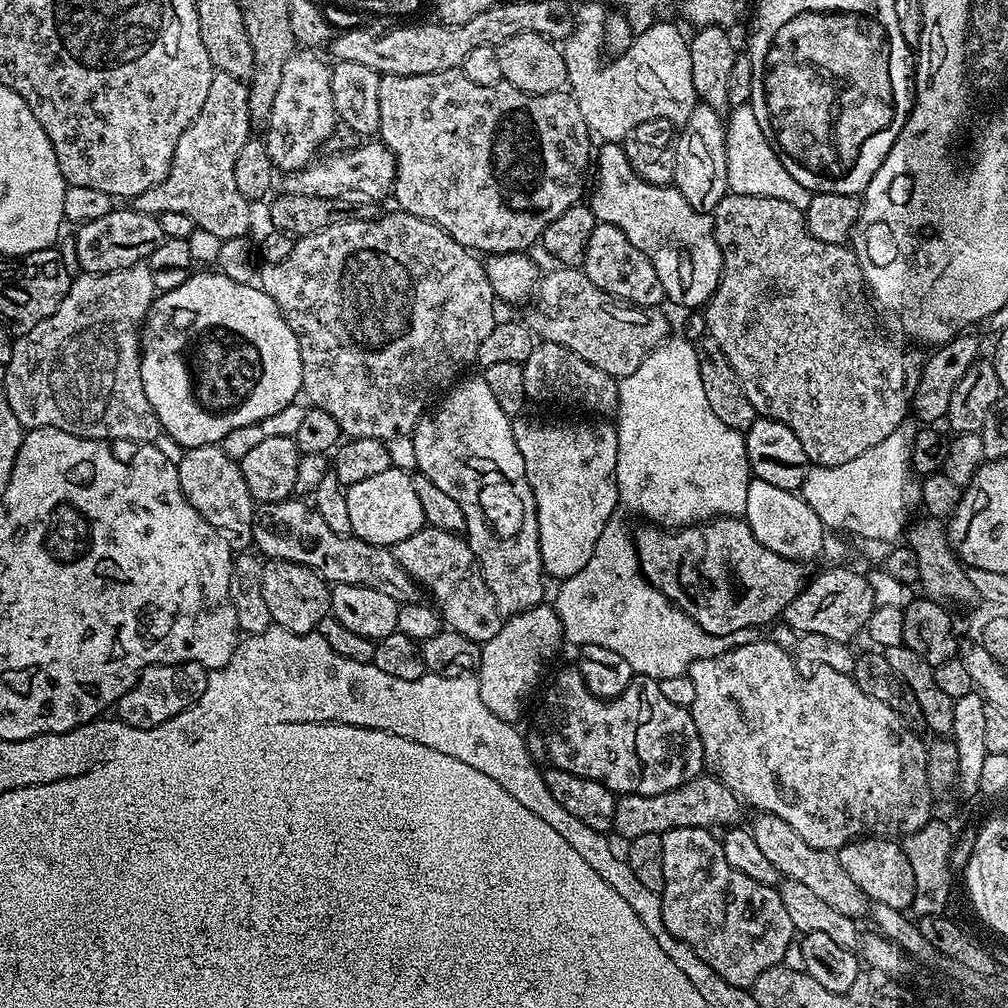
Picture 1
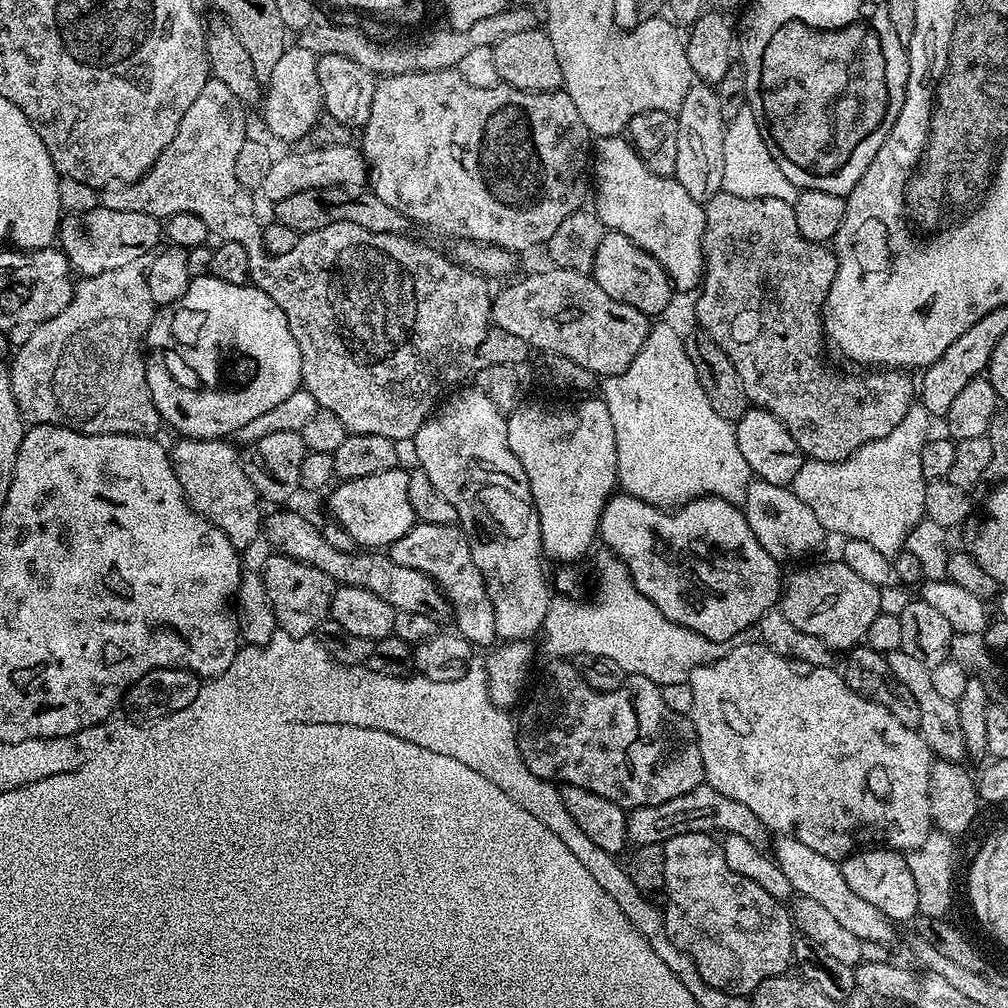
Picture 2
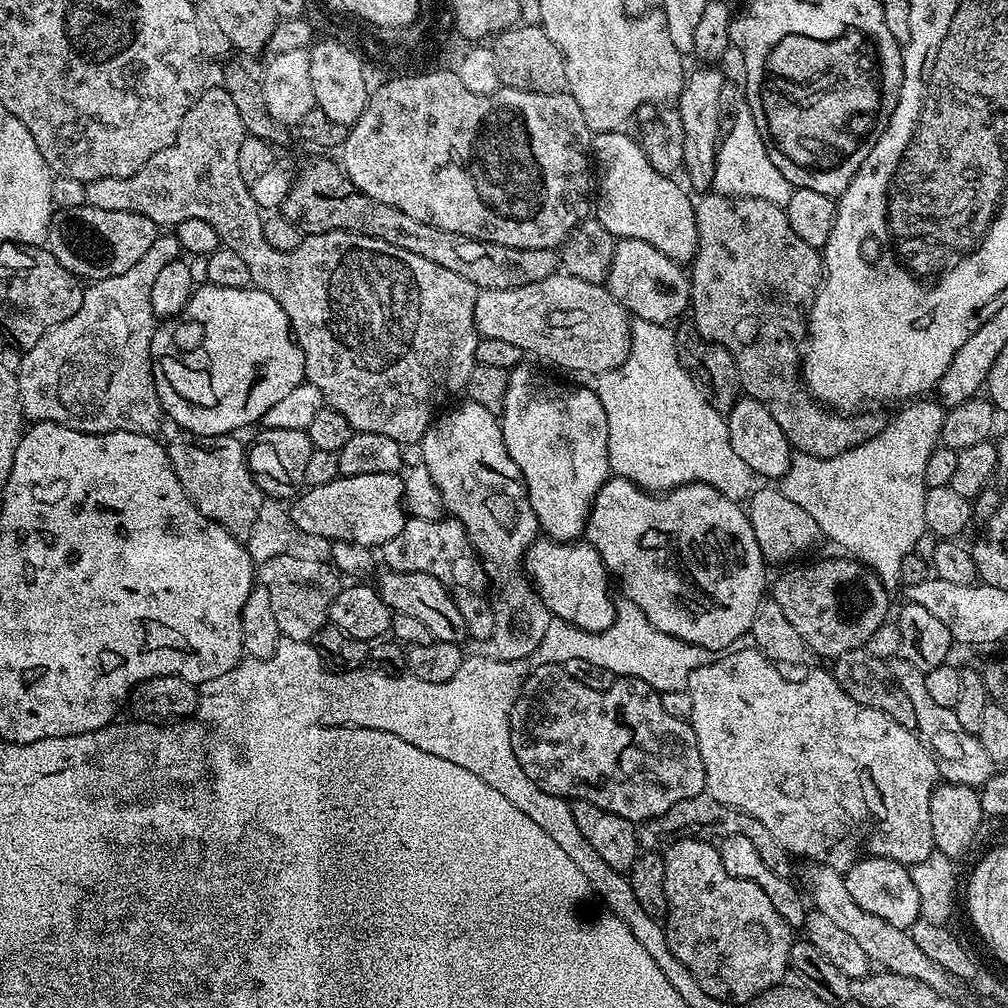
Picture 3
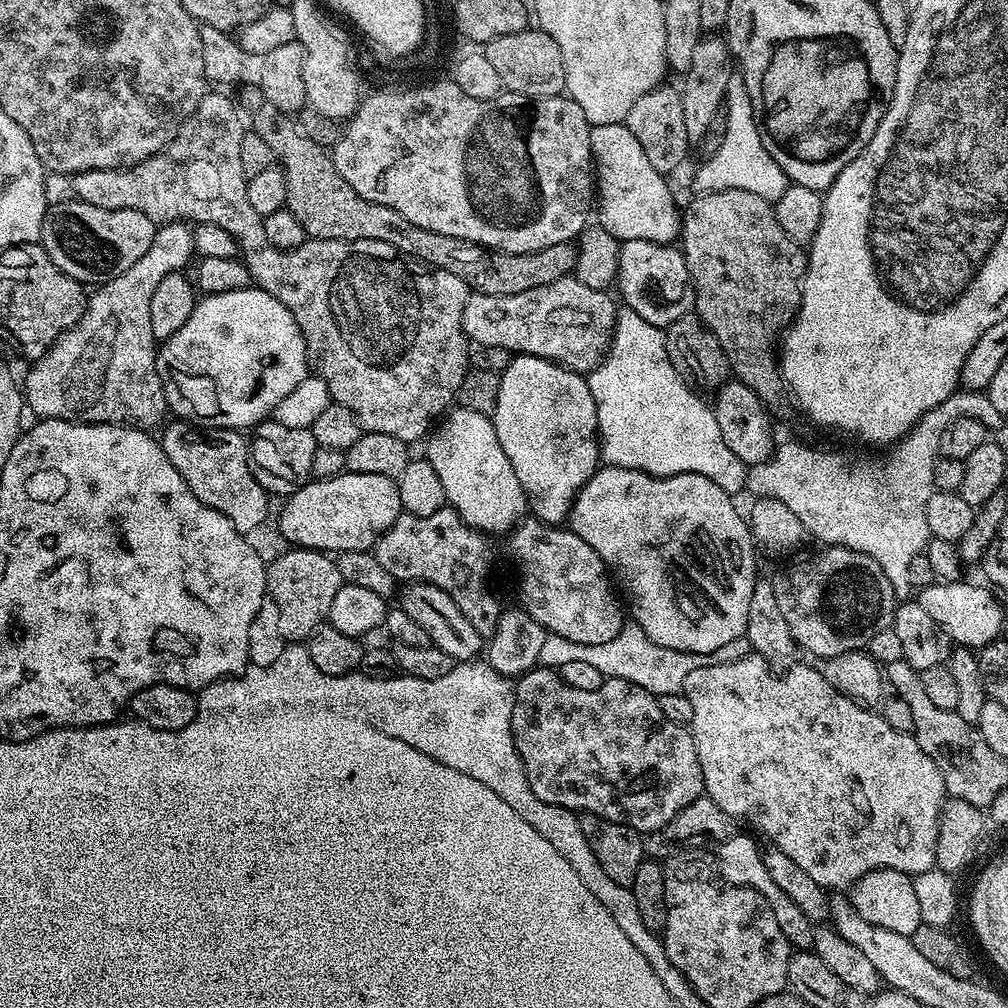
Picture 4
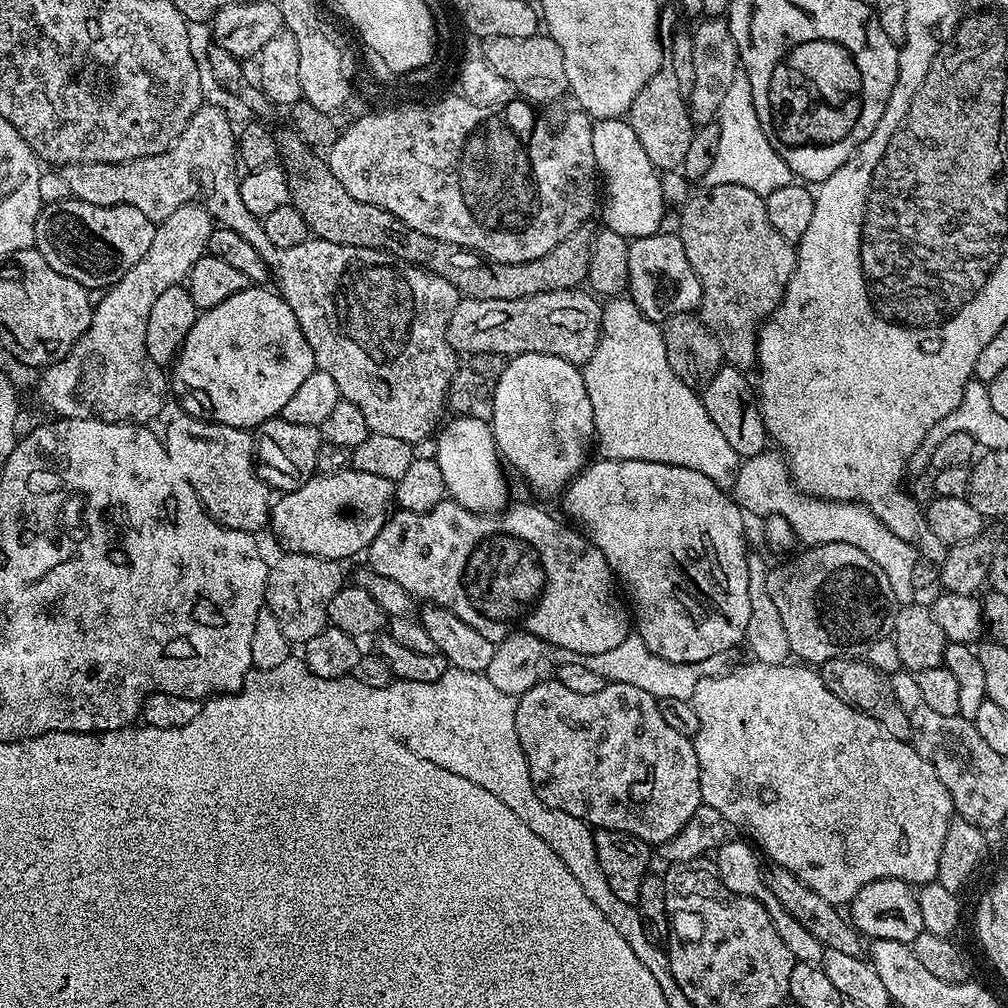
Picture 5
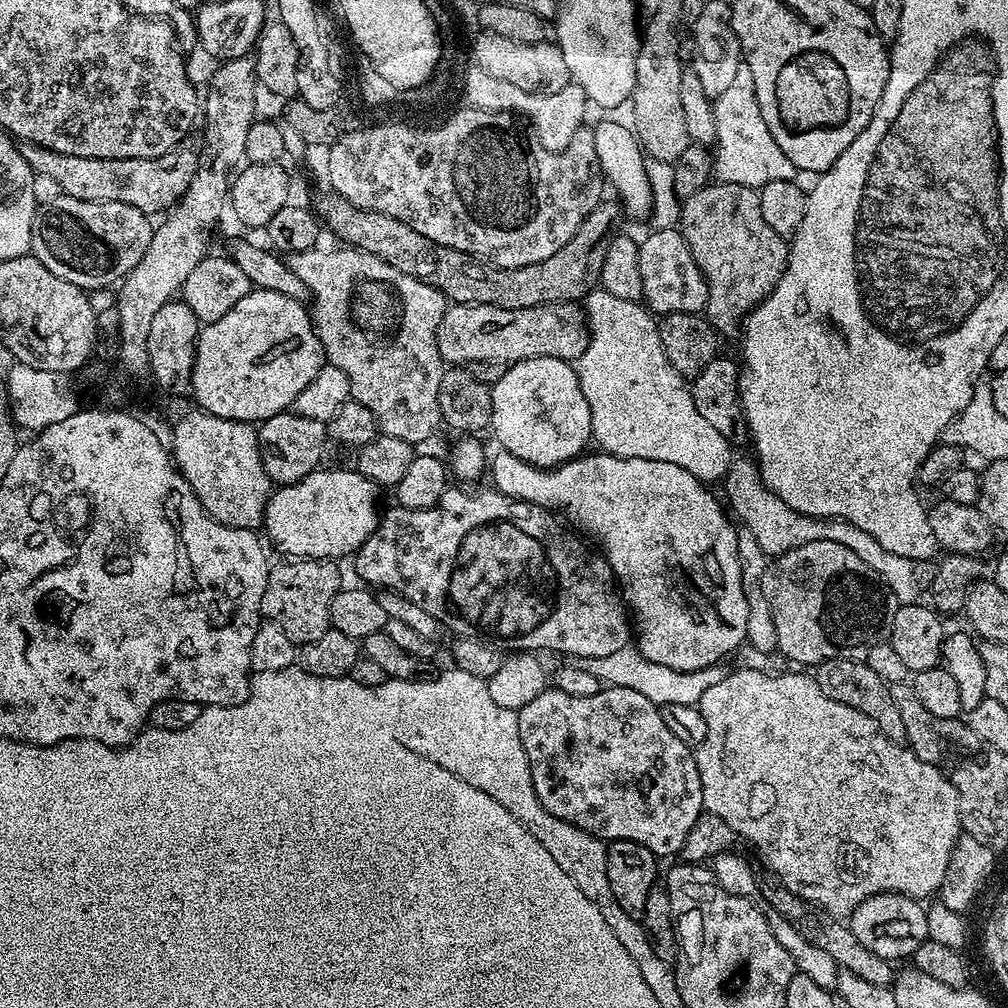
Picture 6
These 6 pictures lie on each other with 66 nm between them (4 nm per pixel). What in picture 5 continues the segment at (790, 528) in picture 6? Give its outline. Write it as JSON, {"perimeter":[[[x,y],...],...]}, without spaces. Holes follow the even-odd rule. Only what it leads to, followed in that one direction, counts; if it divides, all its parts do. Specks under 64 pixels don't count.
{"perimeter":[[[765,450],[756,456],[741,459],[730,495],[745,513],[753,512],[757,518],[786,518],[801,545],[846,542],[850,546],[858,546],[858,550],[874,558],[874,563],[882,566],[882,574],[890,578],[897,605],[910,604],[917,599],[918,593],[914,586],[914,562],[918,559],[917,545],[898,538],[898,534],[891,532],[865,504],[851,500],[825,500],[818,496],[808,496],[792,483],[792,477],[788,475],[788,461],[779,451]]]}

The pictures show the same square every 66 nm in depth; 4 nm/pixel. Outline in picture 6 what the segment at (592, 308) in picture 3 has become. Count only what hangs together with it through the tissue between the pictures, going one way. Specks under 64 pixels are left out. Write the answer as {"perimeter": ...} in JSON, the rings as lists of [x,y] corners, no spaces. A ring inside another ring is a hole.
{"perimeter":[[[452,304],[438,322],[436,345],[448,366],[467,366],[472,360],[517,364],[526,358],[549,356],[579,361],[589,338],[588,321],[581,305],[543,304],[533,308],[503,308],[493,304]]]}

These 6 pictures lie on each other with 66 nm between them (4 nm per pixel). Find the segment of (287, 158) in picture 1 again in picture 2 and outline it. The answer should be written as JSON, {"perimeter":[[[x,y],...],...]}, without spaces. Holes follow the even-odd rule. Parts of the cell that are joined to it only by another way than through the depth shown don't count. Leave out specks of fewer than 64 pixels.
{"perimeter":[[[299,46],[285,47],[282,58],[274,65],[274,74],[266,82],[262,96],[264,124],[276,132],[285,132],[292,140],[300,140],[311,133],[324,112],[322,86],[318,82],[318,57]]]}

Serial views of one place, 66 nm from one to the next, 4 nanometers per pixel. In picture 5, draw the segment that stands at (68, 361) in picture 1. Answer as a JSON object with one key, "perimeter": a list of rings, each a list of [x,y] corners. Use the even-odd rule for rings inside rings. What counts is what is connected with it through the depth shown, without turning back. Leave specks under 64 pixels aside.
{"perimeter":[[[199,202],[184,204],[178,210],[174,210],[174,214],[170,214],[170,218],[159,221],[156,224],[156,233],[154,234],[154,242],[150,242],[150,250],[146,250],[146,254],[138,262],[134,262],[134,266],[130,266],[130,270],[126,270],[126,274],[122,274],[122,278],[118,278],[116,284],[111,285],[103,293],[101,300],[95,301],[92,310],[92,321],[86,330],[86,334],[82,334],[82,338],[78,338],[76,345],[71,348],[67,356],[62,357],[56,364],[50,364],[47,368],[39,373],[40,376],[40,396],[44,399],[44,404],[50,411],[56,412],[57,417],[66,420],[105,420],[111,424],[143,424],[151,425],[152,419],[159,414],[164,408],[164,403],[170,400],[170,380],[166,375],[165,369],[154,363],[150,358],[150,354],[146,350],[146,322],[150,318],[150,306],[154,306],[154,298],[158,298],[158,294],[162,294],[162,290],[170,290],[170,286],[175,284],[184,284],[188,279],[190,270],[194,270],[194,262],[198,262],[198,258],[206,255],[208,239],[212,233],[214,221],[208,209]]]}

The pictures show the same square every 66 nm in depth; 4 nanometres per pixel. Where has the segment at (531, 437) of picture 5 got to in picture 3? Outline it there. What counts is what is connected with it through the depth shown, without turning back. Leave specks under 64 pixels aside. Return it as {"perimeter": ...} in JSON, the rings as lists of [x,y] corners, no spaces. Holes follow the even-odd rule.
{"perimeter":[[[517,366],[508,374],[504,408],[498,414],[502,438],[514,466],[518,466],[524,479],[539,531],[549,540],[576,542],[585,535],[588,515],[598,490],[602,490],[610,478],[606,410],[602,410],[602,402],[591,387],[567,388],[524,367]]]}

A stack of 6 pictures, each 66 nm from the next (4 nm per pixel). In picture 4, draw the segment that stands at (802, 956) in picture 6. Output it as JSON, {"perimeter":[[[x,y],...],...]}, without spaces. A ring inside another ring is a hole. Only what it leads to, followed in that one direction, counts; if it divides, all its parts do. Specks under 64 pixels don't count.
{"perimeter":[[[737,834],[719,841],[715,845],[716,849],[714,849],[716,871],[720,873],[721,878],[727,884],[758,890],[758,894],[762,894],[762,898],[766,898],[766,902],[770,902],[770,910],[774,910],[774,919],[778,921],[778,926],[782,926],[782,934],[786,934],[786,938],[793,949],[811,949],[814,931],[813,921],[808,920],[806,914],[802,914],[802,910],[798,910],[798,906],[793,899],[778,887],[774,882],[774,878],[770,878],[770,870],[766,870],[766,862],[764,861],[761,845],[759,843],[756,845],[757,837],[755,835],[752,836]]]}

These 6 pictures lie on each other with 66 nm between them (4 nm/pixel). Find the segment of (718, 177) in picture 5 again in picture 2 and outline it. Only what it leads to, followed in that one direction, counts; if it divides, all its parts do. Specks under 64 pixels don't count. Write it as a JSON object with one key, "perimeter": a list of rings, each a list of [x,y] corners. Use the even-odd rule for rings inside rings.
{"perimeter":[[[745,110],[740,116],[734,118],[726,124],[724,130],[724,161],[722,162],[722,189],[730,194],[738,194],[738,198],[778,198],[787,204],[795,204],[798,195],[798,189],[795,184],[791,184],[778,170],[778,162],[766,150],[766,142],[762,138],[762,130],[758,122],[752,117],[751,112]]]}

